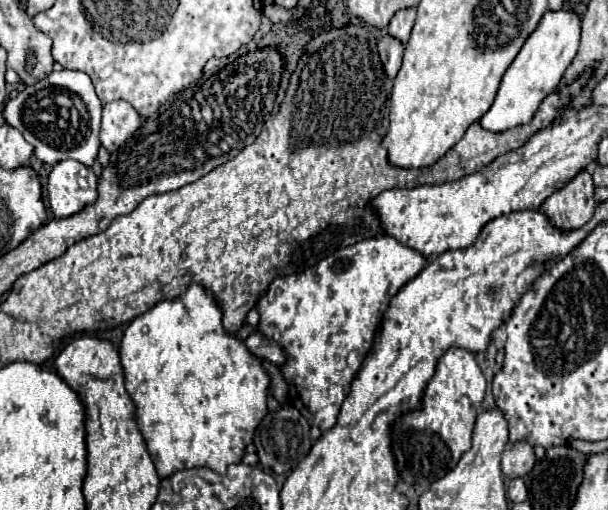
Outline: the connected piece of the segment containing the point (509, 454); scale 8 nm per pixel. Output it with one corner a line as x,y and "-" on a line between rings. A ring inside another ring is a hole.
508,442
502,454
502,474
510,480
526,476
534,466
534,448
528,442

